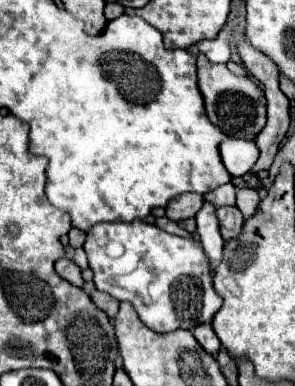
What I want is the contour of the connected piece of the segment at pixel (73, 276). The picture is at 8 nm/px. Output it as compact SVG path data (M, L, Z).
M59 259L59 261L55 263L55 271L59 273L59 277L63 277L65 281L69 281L69 283L75 285L75 287L83 287L83 285L85 285L79 267L77 267L73 261L69 261L69 259Z

